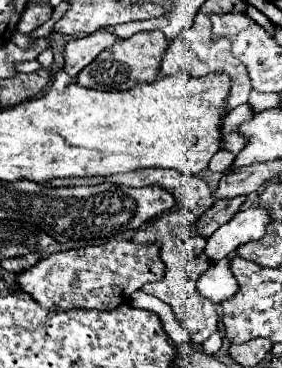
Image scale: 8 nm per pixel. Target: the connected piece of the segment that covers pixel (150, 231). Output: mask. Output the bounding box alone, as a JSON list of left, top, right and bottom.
[133,207,217,344]

